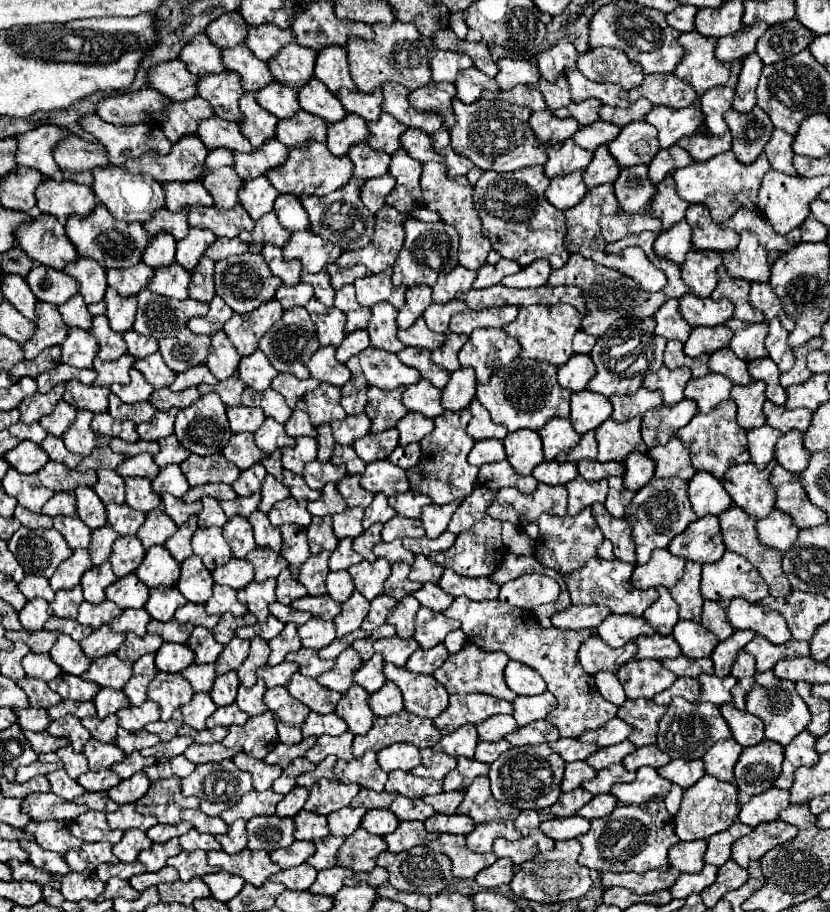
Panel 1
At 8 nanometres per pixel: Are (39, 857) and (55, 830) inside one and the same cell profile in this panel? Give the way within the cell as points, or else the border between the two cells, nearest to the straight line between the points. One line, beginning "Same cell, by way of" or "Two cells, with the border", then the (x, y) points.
Two cells, with the border (30, 837), (42, 849), (47, 849), (55, 854), (64, 856)

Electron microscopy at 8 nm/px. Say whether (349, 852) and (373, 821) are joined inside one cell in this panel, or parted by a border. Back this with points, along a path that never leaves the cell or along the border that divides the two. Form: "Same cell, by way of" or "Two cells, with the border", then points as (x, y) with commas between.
Two cells, with the border (361, 826), (364, 829), (366, 829), (368, 833), (384, 838)

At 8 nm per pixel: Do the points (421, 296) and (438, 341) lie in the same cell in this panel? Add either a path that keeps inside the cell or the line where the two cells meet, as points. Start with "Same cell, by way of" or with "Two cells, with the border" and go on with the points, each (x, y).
Two cells, with the border (399, 329), (408, 329), (408, 327), (411, 327), (414, 323), (416, 323), (416, 321), (420, 317), (423, 317)

